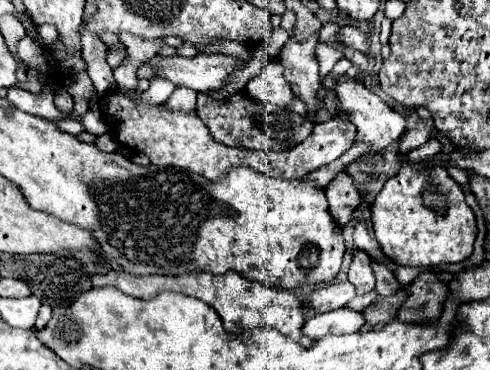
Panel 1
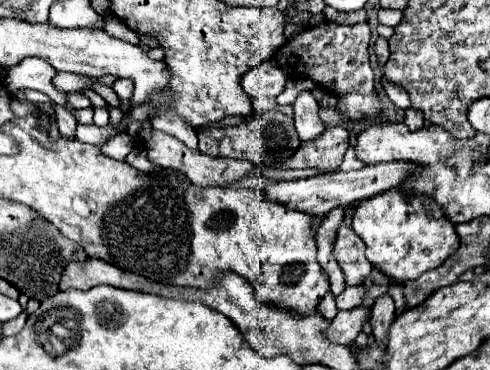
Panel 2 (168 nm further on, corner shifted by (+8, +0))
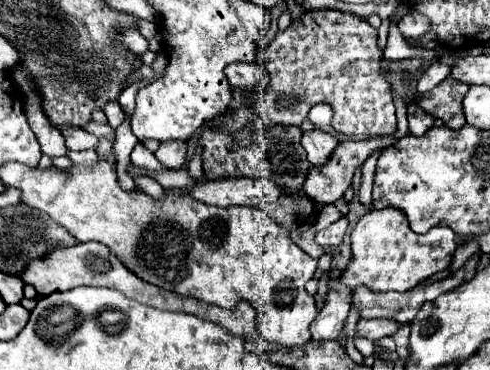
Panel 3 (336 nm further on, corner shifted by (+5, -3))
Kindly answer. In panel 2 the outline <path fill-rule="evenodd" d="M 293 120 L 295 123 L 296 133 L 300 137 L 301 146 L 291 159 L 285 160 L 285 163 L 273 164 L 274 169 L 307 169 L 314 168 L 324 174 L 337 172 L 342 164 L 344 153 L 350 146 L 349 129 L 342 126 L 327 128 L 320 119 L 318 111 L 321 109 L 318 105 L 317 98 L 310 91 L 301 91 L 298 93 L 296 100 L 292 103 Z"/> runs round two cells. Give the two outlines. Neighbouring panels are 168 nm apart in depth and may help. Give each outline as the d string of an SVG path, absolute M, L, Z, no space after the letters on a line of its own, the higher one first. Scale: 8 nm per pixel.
M299 92L291 106L294 110L293 120L296 133L301 143L311 143L312 140L319 139L327 127L320 119L318 111L321 108L313 92Z
M342 126L326 128L319 139L311 143L301 143L300 148L285 163L273 164L274 169L314 168L324 174L337 172L342 164L344 153L350 146L349 129Z

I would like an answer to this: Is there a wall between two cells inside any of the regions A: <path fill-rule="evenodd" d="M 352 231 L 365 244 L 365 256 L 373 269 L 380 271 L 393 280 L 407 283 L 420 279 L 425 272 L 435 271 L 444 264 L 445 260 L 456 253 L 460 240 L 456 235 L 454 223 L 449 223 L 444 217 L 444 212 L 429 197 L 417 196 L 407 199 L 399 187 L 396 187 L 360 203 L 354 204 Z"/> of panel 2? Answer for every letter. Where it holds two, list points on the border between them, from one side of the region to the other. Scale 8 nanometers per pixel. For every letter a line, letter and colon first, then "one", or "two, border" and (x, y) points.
A: one

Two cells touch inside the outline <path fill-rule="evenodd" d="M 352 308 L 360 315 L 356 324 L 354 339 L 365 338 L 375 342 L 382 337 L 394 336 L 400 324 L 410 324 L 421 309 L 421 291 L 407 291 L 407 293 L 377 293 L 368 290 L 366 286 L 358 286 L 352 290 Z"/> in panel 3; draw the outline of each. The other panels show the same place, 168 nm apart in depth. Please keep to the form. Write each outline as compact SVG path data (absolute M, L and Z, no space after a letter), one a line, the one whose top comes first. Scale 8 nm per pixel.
M366 286L352 290L352 308L360 318L394 319L399 324L410 324L421 309L421 291L407 293L377 293Z
M360 318L356 324L354 339L365 338L375 342L382 337L394 336L396 329L400 327L398 321L384 318Z

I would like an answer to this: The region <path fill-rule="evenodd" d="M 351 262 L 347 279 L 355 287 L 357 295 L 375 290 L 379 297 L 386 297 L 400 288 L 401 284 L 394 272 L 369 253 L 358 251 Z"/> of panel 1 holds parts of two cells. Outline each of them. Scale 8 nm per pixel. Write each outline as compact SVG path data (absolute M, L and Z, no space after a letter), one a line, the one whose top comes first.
M358 251L351 262L347 279L355 287L356 294L363 295L375 290L375 277L369 253Z
M370 256L370 260L375 277L375 291L378 292L378 296L386 297L394 294L401 286L394 276L394 272L376 258Z

